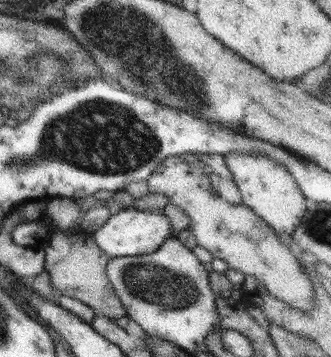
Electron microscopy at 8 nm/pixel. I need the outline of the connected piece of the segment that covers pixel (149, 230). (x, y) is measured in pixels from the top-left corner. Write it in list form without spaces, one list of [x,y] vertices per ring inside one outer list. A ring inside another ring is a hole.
[[[128,207],[118,211],[116,215],[110,215],[110,218],[90,237],[100,250],[111,258],[153,253],[172,236],[170,221],[164,217],[161,209],[150,212]]]

